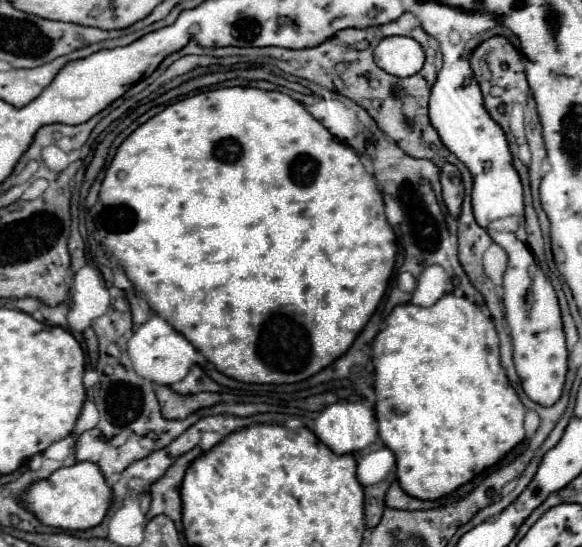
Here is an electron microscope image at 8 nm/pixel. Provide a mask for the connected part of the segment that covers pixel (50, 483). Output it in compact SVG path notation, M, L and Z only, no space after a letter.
M80 461L70 467L54 471L48 479L32 483L24 495L24 505L32 511L44 525L62 527L70 531L84 531L96 527L104 521L112 505L112 489L108 487L100 467L92 461Z

